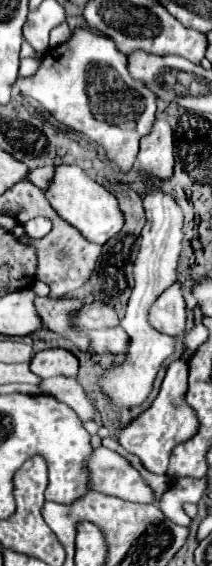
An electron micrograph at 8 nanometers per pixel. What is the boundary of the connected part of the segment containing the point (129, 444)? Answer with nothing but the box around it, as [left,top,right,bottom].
[114,360,196,474]

